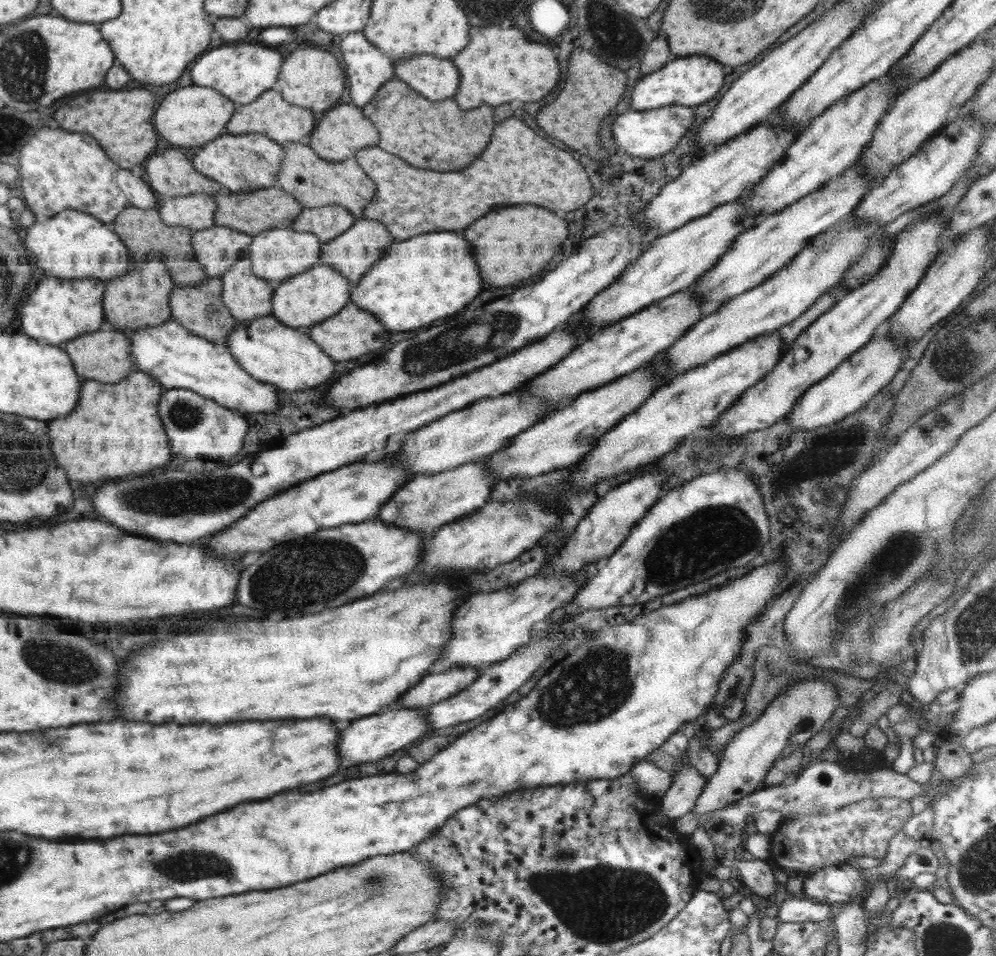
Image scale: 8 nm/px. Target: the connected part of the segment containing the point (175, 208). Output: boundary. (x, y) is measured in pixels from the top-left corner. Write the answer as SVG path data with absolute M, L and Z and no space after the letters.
M208 194L166 197L160 206L161 221L168 226L184 226L191 231L215 225L216 201Z

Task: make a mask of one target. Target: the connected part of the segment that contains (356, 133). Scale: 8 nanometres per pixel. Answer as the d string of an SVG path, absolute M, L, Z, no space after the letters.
M338 103L318 116L318 122L310 138L309 147L322 159L330 162L342 162L356 152L374 146L378 142L378 130L370 119L363 115L363 111L352 103Z

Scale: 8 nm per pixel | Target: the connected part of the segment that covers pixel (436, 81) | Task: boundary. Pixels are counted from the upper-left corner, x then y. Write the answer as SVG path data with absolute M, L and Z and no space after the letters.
M417 54L394 62L396 78L408 83L428 100L444 100L458 90L458 70L451 59L442 59L430 54Z

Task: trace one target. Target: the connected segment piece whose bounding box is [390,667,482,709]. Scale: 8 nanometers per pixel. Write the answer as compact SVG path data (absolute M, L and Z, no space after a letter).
M474 667L431 671L418 684L412 685L390 708L426 708L446 700L474 684L481 671Z

